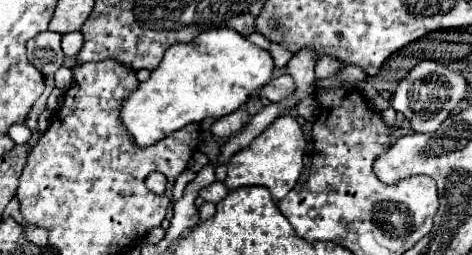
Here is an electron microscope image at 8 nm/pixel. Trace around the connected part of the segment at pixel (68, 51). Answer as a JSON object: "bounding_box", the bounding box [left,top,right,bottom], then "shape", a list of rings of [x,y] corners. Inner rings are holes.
{"bounding_box":[62,31,84,57],"shape":[[[80,31],[62,35],[62,51],[64,51],[64,55],[66,57],[76,57],[76,53],[82,47],[82,43],[84,43],[84,35]]]}

